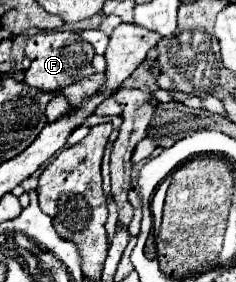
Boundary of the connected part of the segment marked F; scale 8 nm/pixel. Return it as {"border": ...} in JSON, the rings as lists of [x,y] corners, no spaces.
{"border":[[[40,32],[28,38],[26,58],[30,60],[30,68],[24,72],[24,84],[30,88],[38,88],[42,92],[60,92],[62,88],[88,78],[94,72],[92,58],[94,48],[90,42],[84,42],[78,32]]]}

